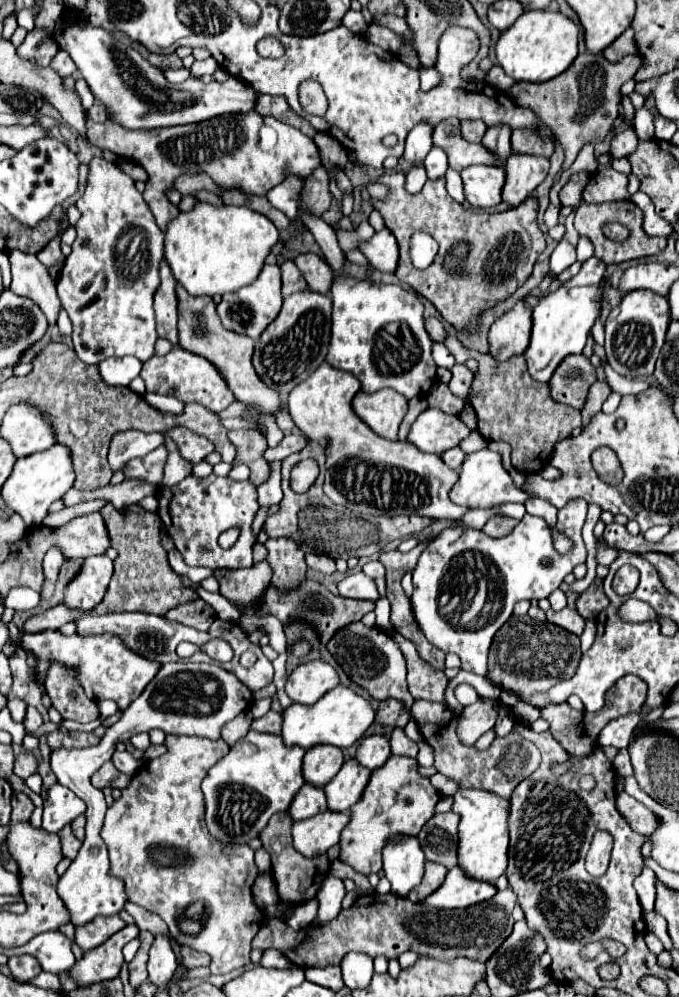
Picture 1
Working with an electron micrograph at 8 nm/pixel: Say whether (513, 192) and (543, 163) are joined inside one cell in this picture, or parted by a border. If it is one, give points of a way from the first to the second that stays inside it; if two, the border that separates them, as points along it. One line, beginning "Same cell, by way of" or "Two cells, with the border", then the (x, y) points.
Same cell, by way of (517, 188), (526, 164)

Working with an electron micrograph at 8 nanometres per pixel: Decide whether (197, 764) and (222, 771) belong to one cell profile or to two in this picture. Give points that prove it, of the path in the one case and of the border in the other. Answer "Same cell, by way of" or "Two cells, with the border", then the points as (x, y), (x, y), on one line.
Two cells, with the border (230, 747), (229, 753), (207, 772), (201, 788), (206, 804), (206, 823), (212, 837), (215, 837), (216, 841), (222, 842), (224, 845), (232, 846)

